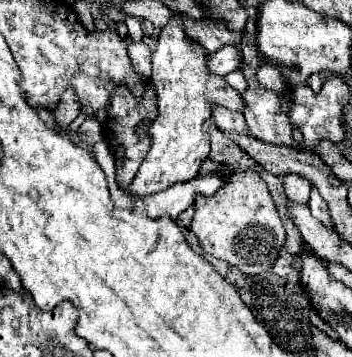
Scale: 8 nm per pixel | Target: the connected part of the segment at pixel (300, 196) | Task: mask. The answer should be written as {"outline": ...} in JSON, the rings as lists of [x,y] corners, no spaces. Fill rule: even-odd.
{"outline":[[[284,175],[284,189],[286,195],[296,203],[308,203],[312,183],[300,175]]]}

